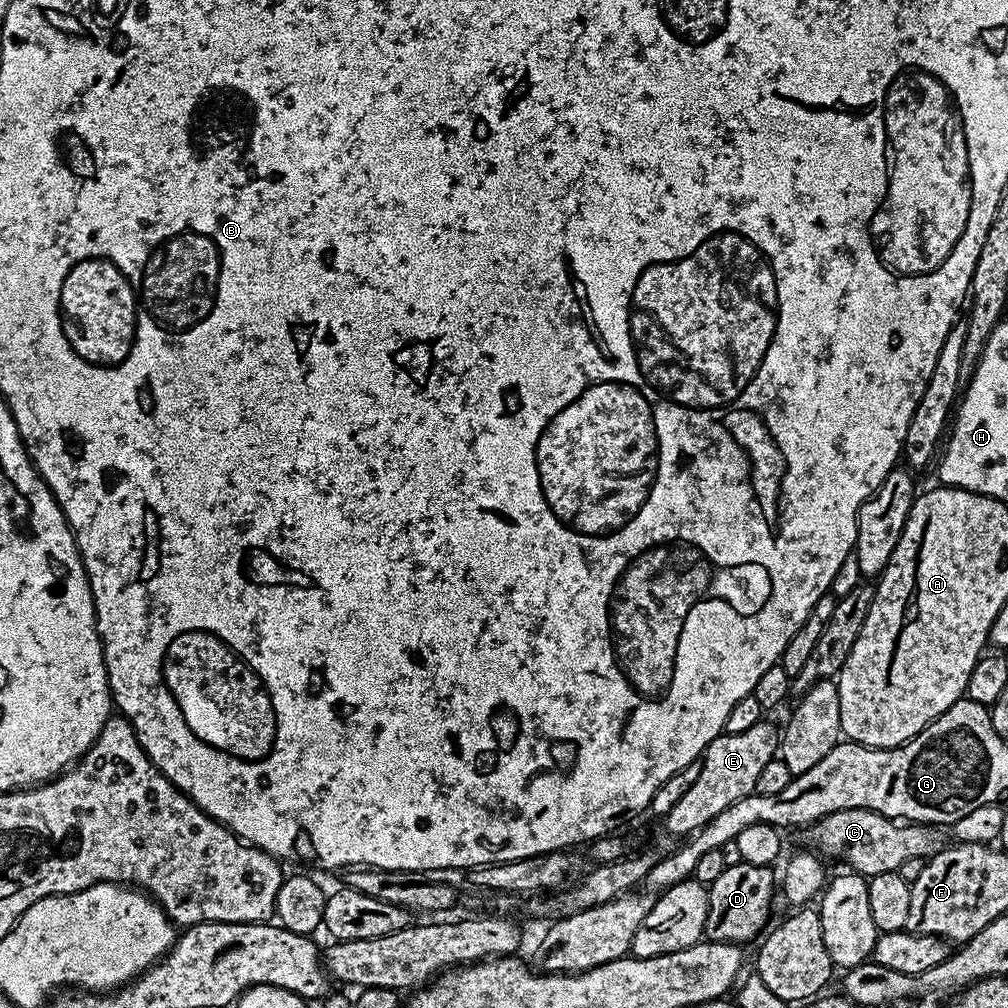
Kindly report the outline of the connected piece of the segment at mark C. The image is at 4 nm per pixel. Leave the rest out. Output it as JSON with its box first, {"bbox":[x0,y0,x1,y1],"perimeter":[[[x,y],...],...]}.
{"bbox":[803,808,942,878],"perimeter":[[[865,808],[838,810],[834,814],[815,820],[803,829],[805,849],[827,858],[849,864],[853,873],[871,878],[887,872],[899,872],[906,858],[931,858],[940,851],[942,841],[931,827],[915,822],[901,822]]]}

